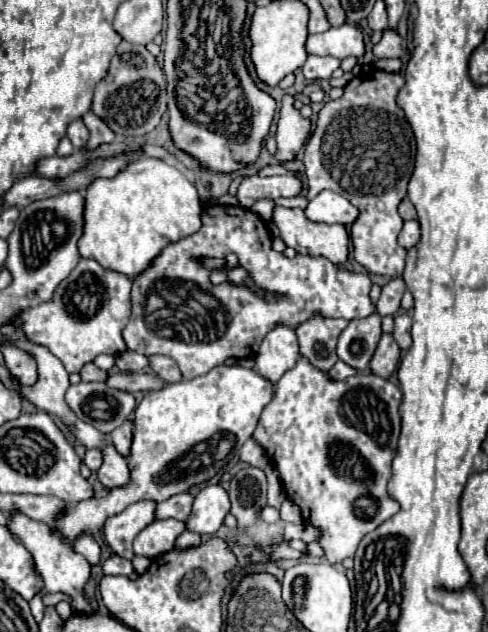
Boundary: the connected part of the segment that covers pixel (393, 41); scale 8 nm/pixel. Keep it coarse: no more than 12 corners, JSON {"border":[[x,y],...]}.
{"border":[[393,29],[373,47],[375,57],[401,57],[403,41]]}

